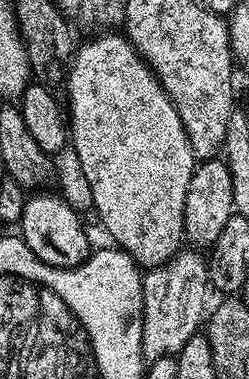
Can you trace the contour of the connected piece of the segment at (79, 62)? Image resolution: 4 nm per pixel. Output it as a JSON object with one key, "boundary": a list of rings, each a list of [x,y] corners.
{"boundary":[[[117,32],[95,36],[93,39],[86,39],[82,46],[77,46],[72,60],[68,65],[68,72],[65,74],[64,90],[66,97],[70,100],[68,105],[68,145],[78,156],[78,169],[82,172],[84,180],[90,184],[90,201],[98,212],[98,221],[110,232],[110,237],[115,246],[125,249],[139,266],[153,267],[163,265],[170,257],[173,257],[184,245],[184,199],[188,195],[188,183],[192,179],[196,168],[196,158],[192,151],[192,143],[188,143],[188,135],[184,131],[182,114],[172,102],[170,96],[162,90],[162,84],[158,82],[158,76],[150,69],[150,65],[138,54],[131,41]]]}

